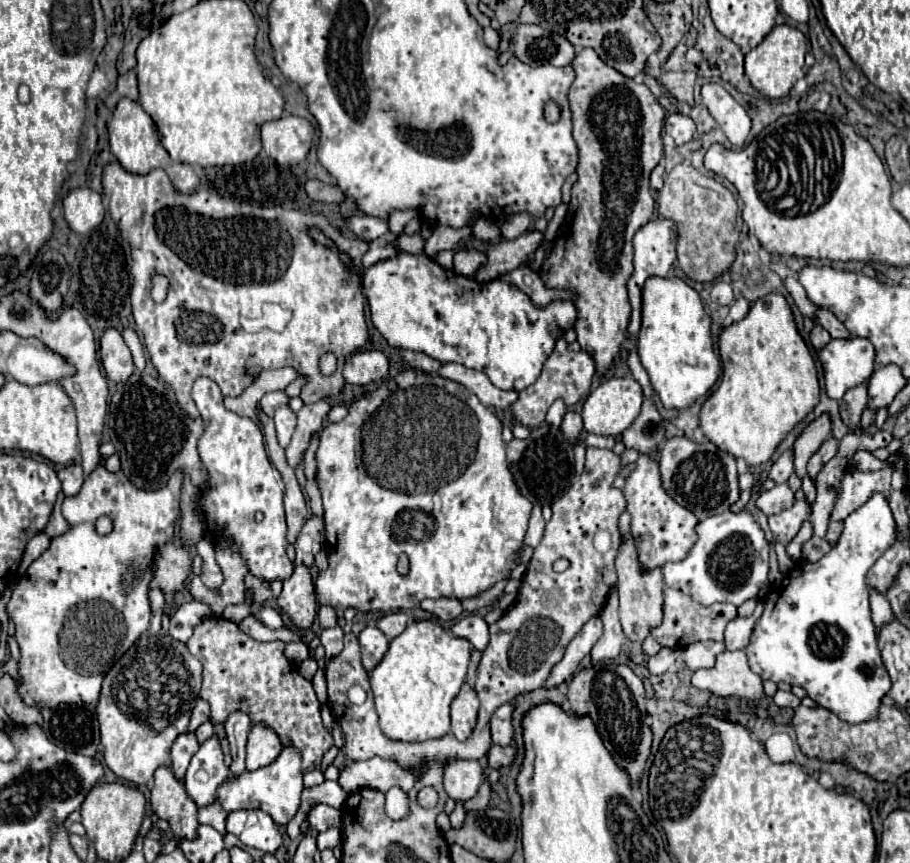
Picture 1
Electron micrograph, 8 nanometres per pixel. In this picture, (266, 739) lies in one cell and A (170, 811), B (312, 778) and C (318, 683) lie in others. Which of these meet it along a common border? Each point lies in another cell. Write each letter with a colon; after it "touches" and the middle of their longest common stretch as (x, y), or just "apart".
A: apart
B: apart
C: apart

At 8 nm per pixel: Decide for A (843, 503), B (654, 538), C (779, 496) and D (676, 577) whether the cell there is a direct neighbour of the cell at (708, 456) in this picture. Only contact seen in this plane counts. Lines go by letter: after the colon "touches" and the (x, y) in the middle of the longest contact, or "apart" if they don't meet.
A: apart
B: touches (671, 496)
C: apart
D: touches (713, 514)

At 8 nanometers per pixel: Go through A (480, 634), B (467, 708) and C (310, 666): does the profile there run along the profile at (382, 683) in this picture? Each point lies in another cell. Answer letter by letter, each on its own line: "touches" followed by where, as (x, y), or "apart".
A: touches (461, 636)
B: touches (449, 707)
C: apart

